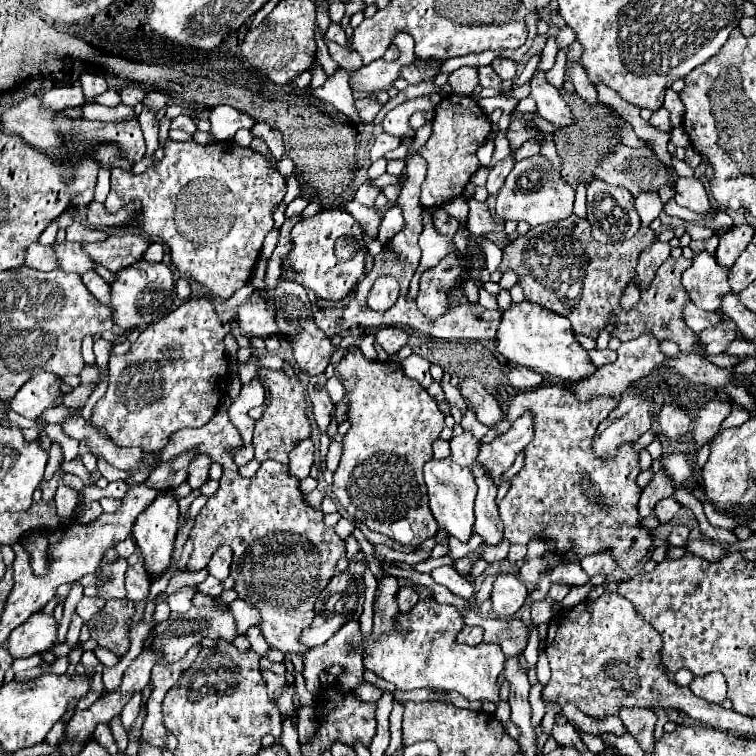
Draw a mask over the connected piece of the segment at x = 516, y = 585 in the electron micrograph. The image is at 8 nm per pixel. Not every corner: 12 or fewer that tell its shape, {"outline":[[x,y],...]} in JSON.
{"outline":[[497,575],[495,617],[513,617],[529,591],[515,575]]}

